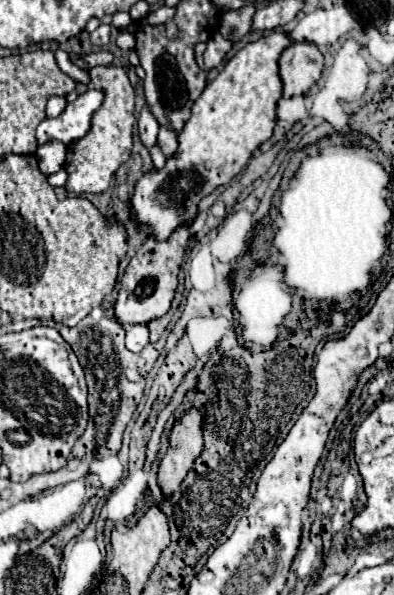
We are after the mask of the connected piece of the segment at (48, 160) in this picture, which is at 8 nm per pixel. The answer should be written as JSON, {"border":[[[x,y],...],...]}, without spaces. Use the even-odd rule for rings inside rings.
{"border":[[[49,141],[49,143],[41,145],[41,147],[37,149],[39,169],[41,169],[45,175],[51,175],[51,173],[61,171],[61,167],[63,167],[63,163],[65,163],[65,153],[67,153],[67,147],[65,147],[61,141]]]}

